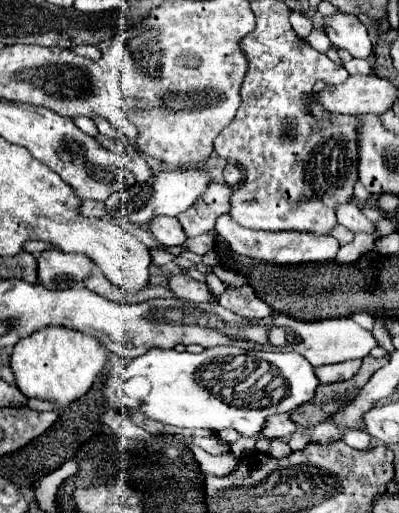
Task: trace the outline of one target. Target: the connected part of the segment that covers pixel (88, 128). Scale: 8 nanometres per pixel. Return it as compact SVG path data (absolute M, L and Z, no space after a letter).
M77 116L77 118L73 118L73 122L75 122L77 128L81 128L85 134L89 134L89 136L93 136L93 138L99 134L99 130L97 130L97 126L95 126L95 122L93 122L91 118Z

